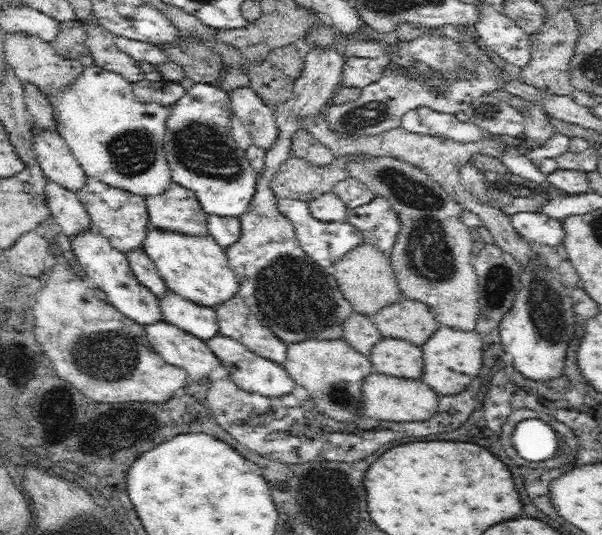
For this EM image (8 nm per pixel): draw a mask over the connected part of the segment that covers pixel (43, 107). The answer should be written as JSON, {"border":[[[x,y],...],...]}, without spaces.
{"border":[[[23,82],[24,103],[28,109],[29,117],[38,130],[56,130],[52,104],[46,94],[37,89],[32,82]]]}

